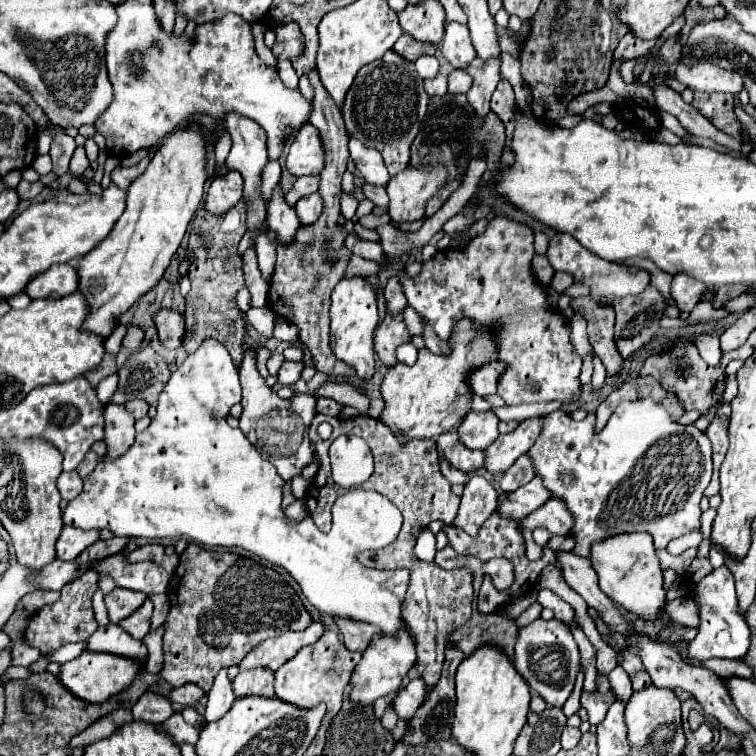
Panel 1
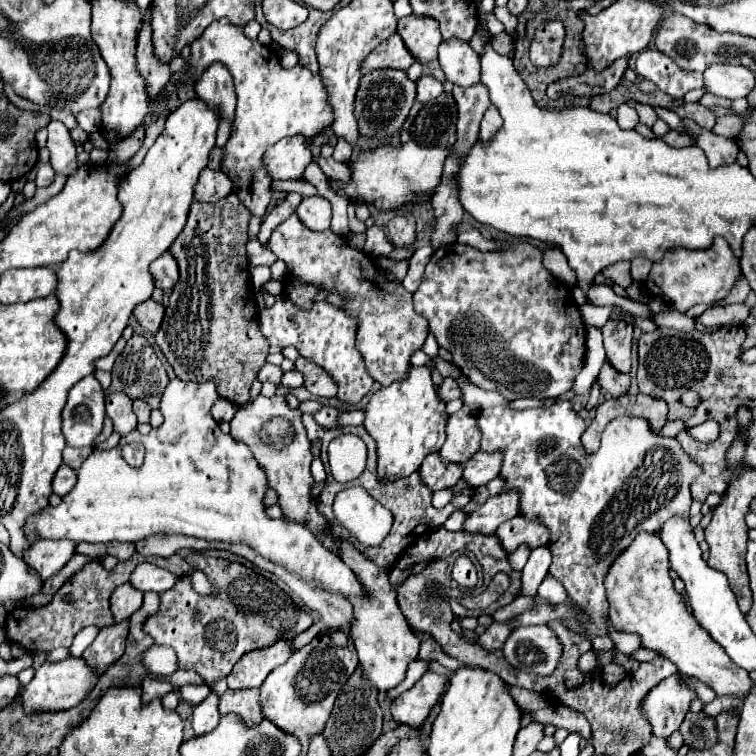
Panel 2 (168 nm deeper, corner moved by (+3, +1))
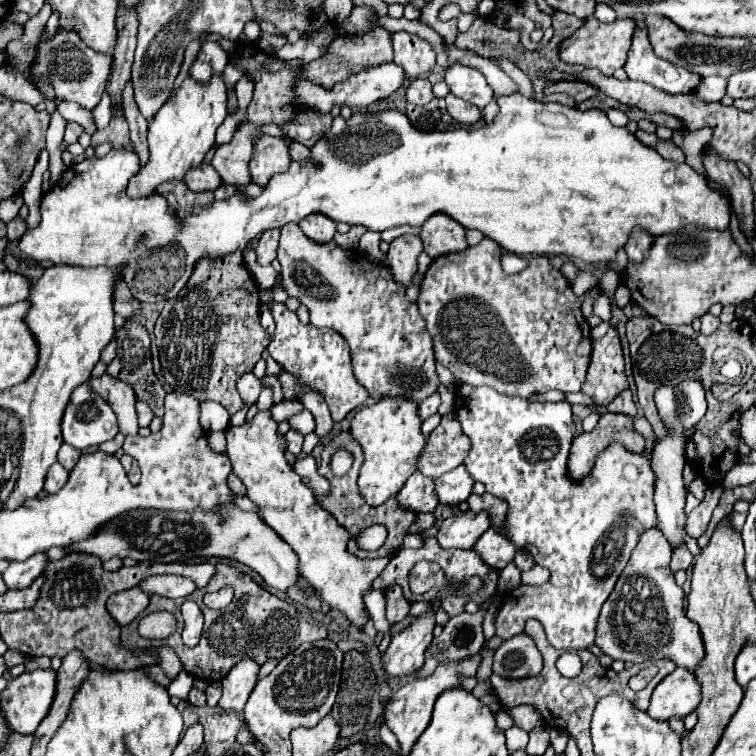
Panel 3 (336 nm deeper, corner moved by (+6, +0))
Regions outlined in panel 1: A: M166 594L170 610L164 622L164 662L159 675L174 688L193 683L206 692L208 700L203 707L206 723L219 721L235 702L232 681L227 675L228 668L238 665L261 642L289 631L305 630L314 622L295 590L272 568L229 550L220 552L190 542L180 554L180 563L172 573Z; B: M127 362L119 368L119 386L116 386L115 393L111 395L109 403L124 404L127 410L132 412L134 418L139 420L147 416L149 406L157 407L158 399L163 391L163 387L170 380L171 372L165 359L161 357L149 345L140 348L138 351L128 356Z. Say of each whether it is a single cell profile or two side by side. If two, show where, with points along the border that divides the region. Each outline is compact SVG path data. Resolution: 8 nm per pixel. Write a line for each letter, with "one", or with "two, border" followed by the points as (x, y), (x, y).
A: two, border (226, 669), (224, 668), (214, 678), (210, 690), (206, 693)
B: two, border (124, 404), (133, 398), (142, 399), (150, 404)

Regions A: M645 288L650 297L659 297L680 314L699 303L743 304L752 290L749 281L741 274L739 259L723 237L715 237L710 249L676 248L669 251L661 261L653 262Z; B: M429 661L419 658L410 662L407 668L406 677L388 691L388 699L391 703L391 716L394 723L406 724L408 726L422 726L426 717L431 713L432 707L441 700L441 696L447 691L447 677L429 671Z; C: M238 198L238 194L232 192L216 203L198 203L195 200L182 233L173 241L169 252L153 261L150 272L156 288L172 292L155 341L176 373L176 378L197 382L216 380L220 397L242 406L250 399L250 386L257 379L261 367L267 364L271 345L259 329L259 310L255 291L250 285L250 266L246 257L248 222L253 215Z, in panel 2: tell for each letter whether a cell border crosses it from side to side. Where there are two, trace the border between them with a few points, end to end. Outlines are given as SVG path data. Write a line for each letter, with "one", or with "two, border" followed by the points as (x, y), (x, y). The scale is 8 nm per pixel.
A: two, border (741, 275), (734, 281), (727, 294), (718, 301)
B: two, border (428, 671), (410, 688), (404, 690), (391, 701)
C: two, border (169, 252), (178, 268), (178, 280), (172, 290)

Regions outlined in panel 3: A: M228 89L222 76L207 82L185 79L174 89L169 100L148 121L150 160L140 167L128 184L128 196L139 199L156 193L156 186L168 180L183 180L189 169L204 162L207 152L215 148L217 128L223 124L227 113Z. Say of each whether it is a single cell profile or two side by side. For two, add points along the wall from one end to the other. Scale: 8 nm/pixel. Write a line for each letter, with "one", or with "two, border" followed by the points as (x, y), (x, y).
A: one

